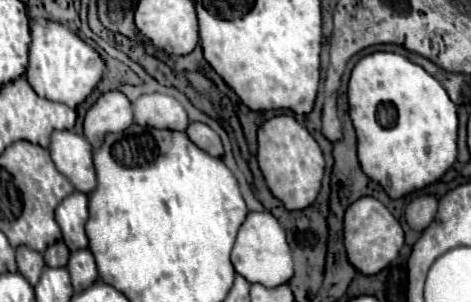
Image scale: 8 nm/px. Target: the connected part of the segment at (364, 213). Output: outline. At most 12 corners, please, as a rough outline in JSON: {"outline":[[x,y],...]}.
{"outline":[[374,197],[344,215],[348,261],[364,275],[388,267],[404,231]]}

